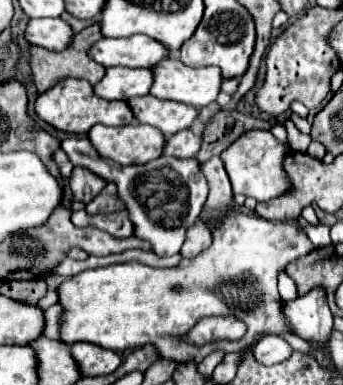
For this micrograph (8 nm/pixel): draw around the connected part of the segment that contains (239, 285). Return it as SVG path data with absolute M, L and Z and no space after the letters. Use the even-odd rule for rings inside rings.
M227 213L221 217L221 227L211 229L213 245L199 253L193 259L183 259L177 267L157 269L137 261L109 265L101 269L87 269L57 287L59 301L65 309L67 321L59 321L61 341L65 345L73 345L79 341L87 341L111 351L125 351L133 347L153 345L163 358L178 363L201 361L213 349L221 349L225 353L239 351L245 345L253 343L257 333L287 333L285 319L281 319L281 297L277 293L277 275L285 269L285 265L305 253L313 251L311 241L299 231L299 225L267 221L261 217L249 217L241 213ZM205 315L237 315L247 325L247 335L235 343L205 343L191 345L185 339L189 329L203 319Z

